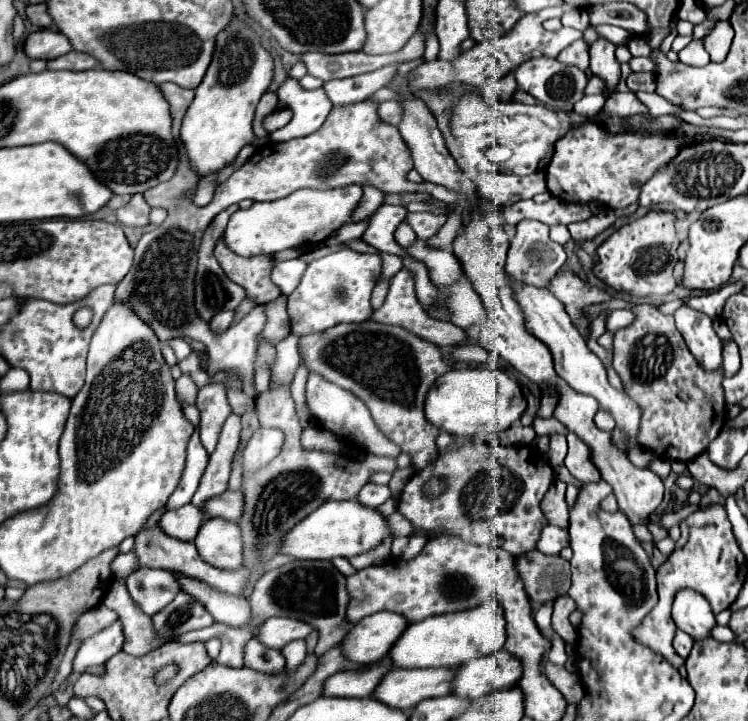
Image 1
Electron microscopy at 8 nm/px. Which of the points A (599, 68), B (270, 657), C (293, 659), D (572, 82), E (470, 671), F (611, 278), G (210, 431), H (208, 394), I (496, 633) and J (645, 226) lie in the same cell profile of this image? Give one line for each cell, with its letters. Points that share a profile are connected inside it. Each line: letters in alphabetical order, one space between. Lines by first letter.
A
B
C
D
E
F J
G H
I

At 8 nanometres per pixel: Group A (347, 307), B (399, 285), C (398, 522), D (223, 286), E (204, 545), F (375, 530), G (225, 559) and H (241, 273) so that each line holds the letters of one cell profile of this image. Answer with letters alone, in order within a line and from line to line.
A
B
C
D
E G
F
H

